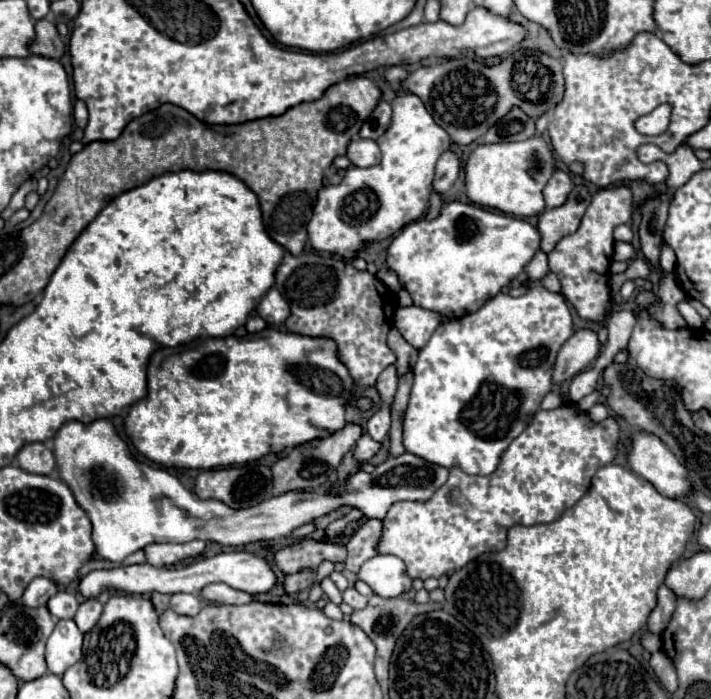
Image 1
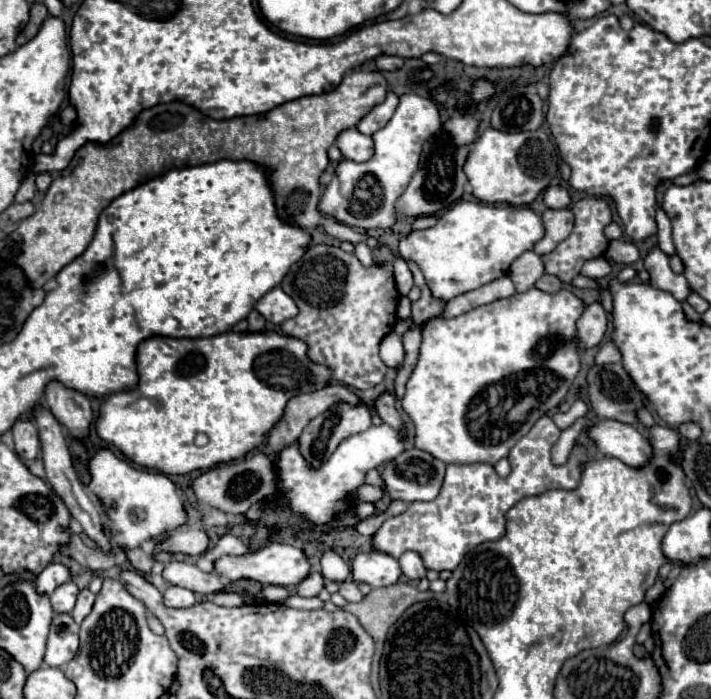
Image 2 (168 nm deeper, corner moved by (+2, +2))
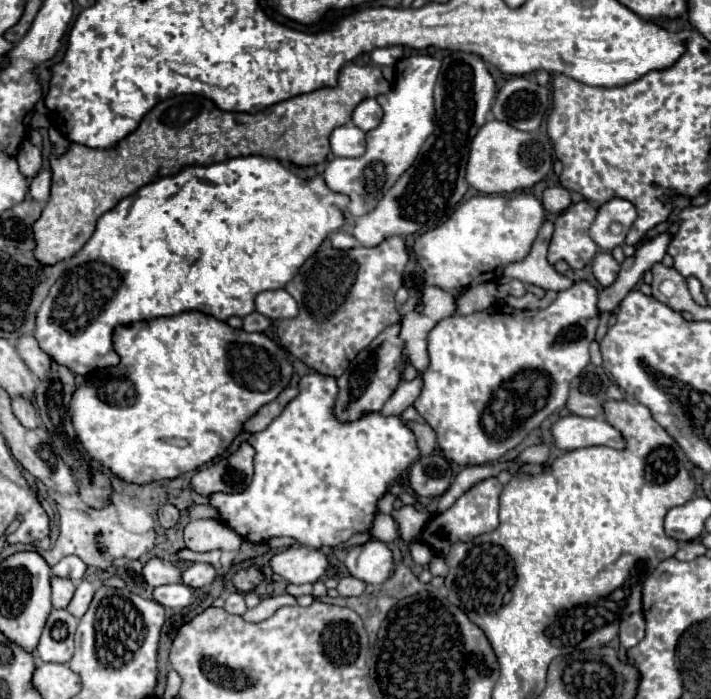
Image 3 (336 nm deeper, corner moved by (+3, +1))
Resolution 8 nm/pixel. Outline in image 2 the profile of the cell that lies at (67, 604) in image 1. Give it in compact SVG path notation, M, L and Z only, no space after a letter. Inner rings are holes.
M67 581L65 585L59 585L53 593L51 593L51 605L55 613L71 613L75 607L75 599L77 599L77 585L73 581Z

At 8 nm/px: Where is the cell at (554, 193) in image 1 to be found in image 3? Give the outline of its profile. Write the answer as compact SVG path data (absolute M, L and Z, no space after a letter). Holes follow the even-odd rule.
M552 186L546 188L542 194L542 206L550 212L550 214L560 214L570 206L570 192L562 186Z

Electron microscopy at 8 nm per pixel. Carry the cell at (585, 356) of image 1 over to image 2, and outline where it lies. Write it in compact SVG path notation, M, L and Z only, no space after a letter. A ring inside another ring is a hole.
M591 303L585 307L583 315L577 321L577 337L579 337L579 347L595 347L603 339L607 329L607 315L601 303Z

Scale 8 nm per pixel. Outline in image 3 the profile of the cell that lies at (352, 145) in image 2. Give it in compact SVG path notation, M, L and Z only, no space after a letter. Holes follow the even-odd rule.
M352 122L336 128L330 136L330 148L334 156L360 158L366 152L366 134Z

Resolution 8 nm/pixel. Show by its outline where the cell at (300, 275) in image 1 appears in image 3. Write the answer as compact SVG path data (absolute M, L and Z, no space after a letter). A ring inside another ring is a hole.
M390 236L382 240L378 246L366 248L356 246L352 250L336 250L336 248L320 248L314 256L310 256L300 272L286 284L288 294L298 302L298 316L290 320L280 320L276 334L282 340L280 344L290 350L300 362L304 362L310 370L318 374L326 374L332 378L340 378L344 370L348 370L350 362L368 348L368 344L390 324L396 324L400 314L394 300L394 294L402 286L402 276L408 262L408 250L402 236Z

